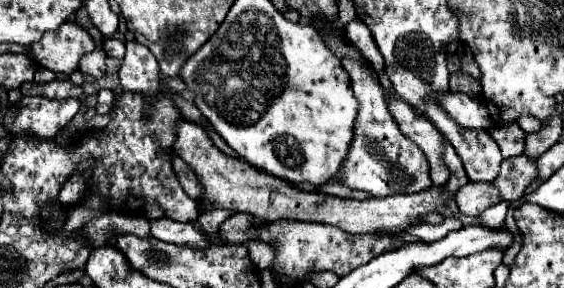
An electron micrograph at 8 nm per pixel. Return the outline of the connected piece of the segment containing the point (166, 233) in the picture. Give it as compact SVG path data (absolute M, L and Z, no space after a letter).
M153 219L151 221L151 235L173 245L181 247L193 247L193 249L207 249L211 245L211 239L199 233L191 223L179 223L173 219Z

